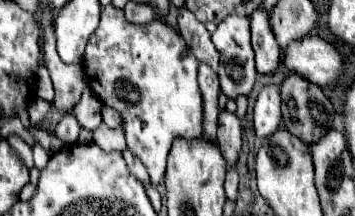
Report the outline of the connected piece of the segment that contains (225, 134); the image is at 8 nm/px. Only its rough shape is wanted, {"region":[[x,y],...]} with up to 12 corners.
{"region":[[223,112],[217,142],[227,166],[241,154],[241,120]]}

